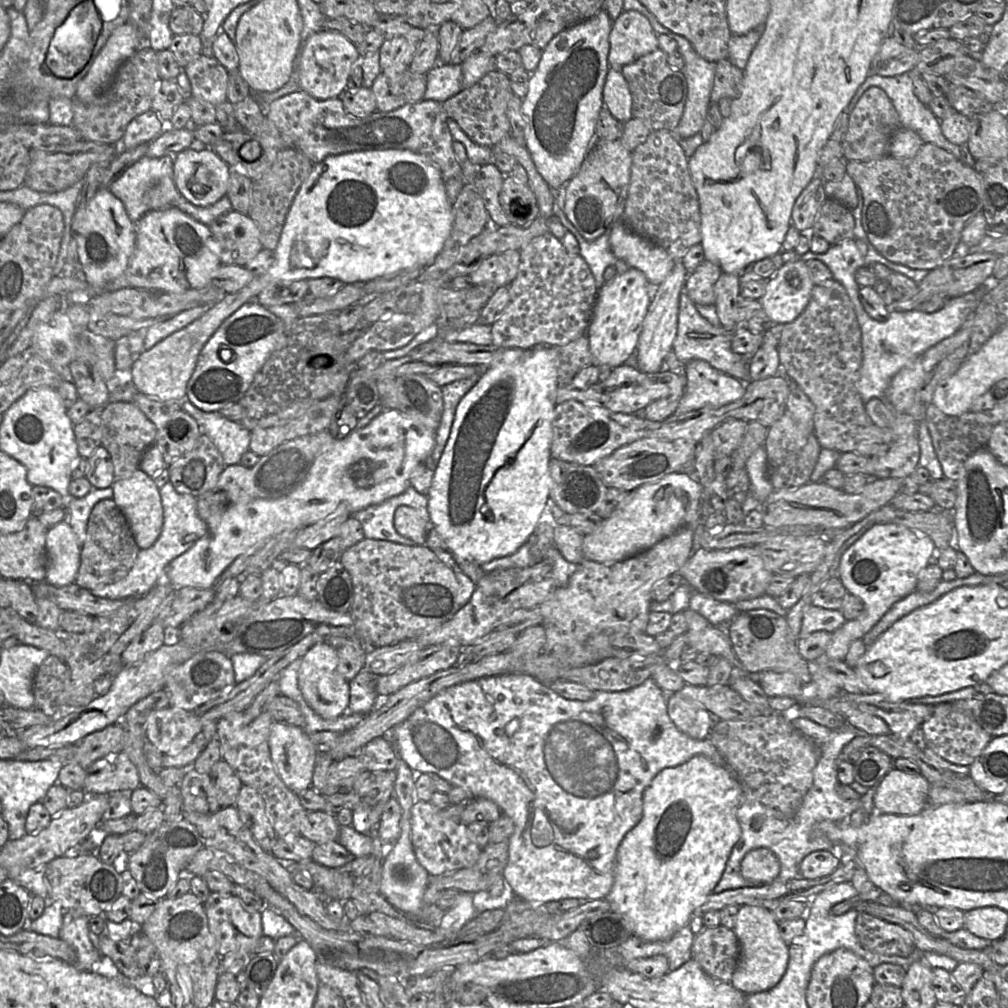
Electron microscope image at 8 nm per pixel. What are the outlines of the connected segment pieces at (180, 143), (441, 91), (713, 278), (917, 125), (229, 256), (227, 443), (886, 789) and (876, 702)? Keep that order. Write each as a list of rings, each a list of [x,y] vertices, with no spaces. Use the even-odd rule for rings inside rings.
[[[189,120],[185,128],[172,129],[161,134],[148,144],[148,149],[145,156],[149,158],[176,156],[179,152],[190,147],[194,139],[192,131],[193,124]]]
[[[437,63],[426,73],[426,89],[423,99],[443,103],[463,89],[460,64]]]
[[[704,260],[685,282],[685,292],[694,304],[715,305],[715,284],[722,275],[721,268]]]
[[[870,72],[865,81],[857,89],[847,107],[844,109],[845,113],[850,115],[860,97],[870,87],[879,87],[885,91],[899,115],[901,127],[916,132],[924,143],[935,144],[938,147],[952,153],[958,160],[966,163],[967,166],[975,168],[976,160],[971,155],[967,144],[956,145],[948,141],[941,131],[940,120],[933,114],[928,106],[924,105],[915,95],[910,72],[891,77],[884,77]]]
[[[230,211],[208,226],[223,265],[245,266],[263,248],[259,231],[248,215]]]
[[[185,400],[180,406],[198,423],[220,452],[226,466],[239,464],[250,447],[251,432],[240,422],[233,422],[217,412],[205,412]]]
[[[893,767],[877,785],[874,796],[876,811],[885,814],[916,815],[928,803],[930,784],[922,774],[906,773]]]
[[[842,691],[840,697],[862,712],[882,718],[887,723],[890,733],[903,740],[910,739],[912,731],[921,727],[935,709],[933,704],[891,702],[879,693],[855,694]]]

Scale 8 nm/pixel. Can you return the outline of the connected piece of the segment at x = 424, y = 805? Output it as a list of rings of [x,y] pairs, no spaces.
[[[416,800],[410,822],[415,855],[430,877],[468,868],[478,861],[482,848],[471,839],[467,825],[447,817],[444,810],[432,803]]]

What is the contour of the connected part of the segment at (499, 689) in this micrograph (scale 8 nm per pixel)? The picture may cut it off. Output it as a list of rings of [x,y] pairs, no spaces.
[[[501,674],[479,678],[444,689],[417,708],[404,722],[395,726],[389,739],[399,758],[416,774],[436,774],[453,787],[460,787],[475,798],[488,798],[512,819],[514,833],[508,839],[508,862],[504,879],[511,885],[516,897],[530,903],[545,904],[551,901],[574,898],[583,901],[605,899],[614,884],[615,859],[618,847],[626,834],[640,821],[643,813],[643,795],[654,777],[663,769],[679,766],[696,755],[704,755],[720,765],[725,760],[709,738],[694,739],[681,732],[668,713],[668,694],[653,678],[625,691],[595,692],[589,701],[569,700],[554,692],[548,684],[528,674]]]

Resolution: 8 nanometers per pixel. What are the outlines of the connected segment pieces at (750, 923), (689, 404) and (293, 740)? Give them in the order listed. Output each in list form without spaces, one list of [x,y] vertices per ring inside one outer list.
[[[740,906],[733,931],[739,941],[740,955],[730,984],[745,995],[775,987],[785,974],[789,945],[781,938],[772,911],[759,906]]]
[[[702,360],[683,364],[687,384],[674,414],[701,408],[719,408],[740,399],[746,383],[725,374]]]
[[[274,721],[269,748],[273,765],[284,784],[296,795],[310,788],[317,751],[301,728]]]

